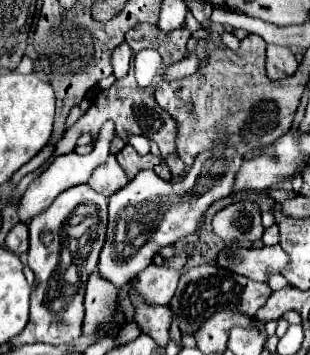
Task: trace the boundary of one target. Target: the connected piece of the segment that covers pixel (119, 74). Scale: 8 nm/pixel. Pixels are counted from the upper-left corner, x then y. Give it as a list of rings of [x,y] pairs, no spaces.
[[[120,45],[114,53],[112,53],[112,67],[114,67],[114,77],[116,79],[124,79],[128,75],[128,65],[130,65],[130,47],[128,45]]]

